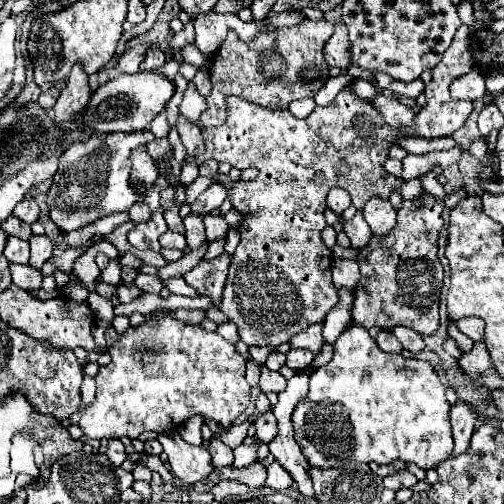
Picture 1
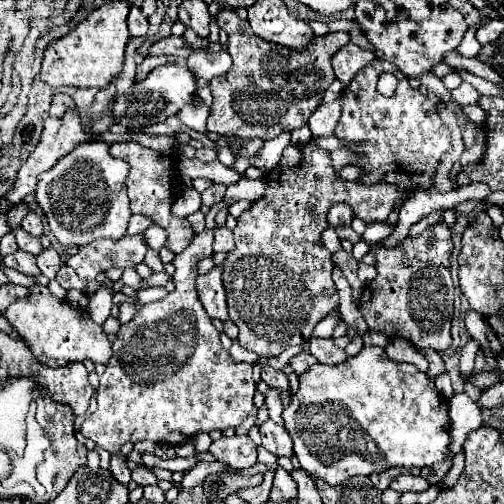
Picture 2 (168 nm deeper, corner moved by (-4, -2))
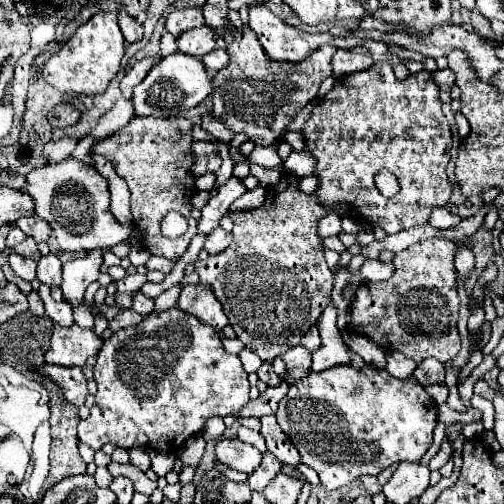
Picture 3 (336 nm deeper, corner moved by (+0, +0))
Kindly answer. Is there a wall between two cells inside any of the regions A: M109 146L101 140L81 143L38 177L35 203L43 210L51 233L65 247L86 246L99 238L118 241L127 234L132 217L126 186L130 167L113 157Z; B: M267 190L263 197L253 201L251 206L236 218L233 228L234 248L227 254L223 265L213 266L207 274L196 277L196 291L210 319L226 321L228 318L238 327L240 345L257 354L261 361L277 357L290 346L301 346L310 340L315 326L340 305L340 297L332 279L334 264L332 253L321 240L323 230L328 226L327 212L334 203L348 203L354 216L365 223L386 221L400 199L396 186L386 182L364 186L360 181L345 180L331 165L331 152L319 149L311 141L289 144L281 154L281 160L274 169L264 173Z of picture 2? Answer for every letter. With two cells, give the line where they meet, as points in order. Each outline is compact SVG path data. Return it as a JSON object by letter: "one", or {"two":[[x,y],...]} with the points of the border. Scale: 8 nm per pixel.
{"A":"one","B":{"two":[[222,265],[221,279],[228,317]]}}

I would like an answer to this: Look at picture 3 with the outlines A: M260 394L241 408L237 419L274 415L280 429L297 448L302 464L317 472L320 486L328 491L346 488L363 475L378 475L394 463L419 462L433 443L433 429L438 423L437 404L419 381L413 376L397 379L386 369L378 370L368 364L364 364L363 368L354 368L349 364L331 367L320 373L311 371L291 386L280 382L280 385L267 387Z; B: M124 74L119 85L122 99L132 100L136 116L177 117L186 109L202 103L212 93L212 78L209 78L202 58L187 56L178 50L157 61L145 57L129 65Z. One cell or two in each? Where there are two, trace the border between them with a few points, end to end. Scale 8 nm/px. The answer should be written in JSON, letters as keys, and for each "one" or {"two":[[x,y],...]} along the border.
{"A":{"two":[[289,386],[287,392],[278,402],[274,416]]},"B":{"two":[[157,61],[144,78],[133,88],[132,99]]}}

